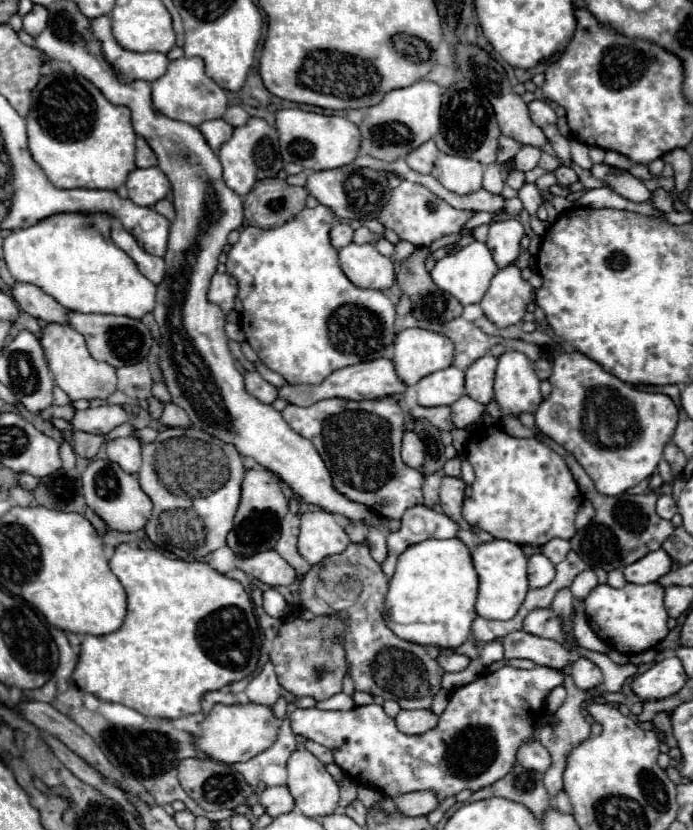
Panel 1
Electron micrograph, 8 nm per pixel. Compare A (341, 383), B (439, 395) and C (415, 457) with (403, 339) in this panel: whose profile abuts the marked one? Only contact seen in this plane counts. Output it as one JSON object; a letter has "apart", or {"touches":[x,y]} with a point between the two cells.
{"A":{"touches":[396,374]},"B":{"touches":[434,372]},"C":"apart"}

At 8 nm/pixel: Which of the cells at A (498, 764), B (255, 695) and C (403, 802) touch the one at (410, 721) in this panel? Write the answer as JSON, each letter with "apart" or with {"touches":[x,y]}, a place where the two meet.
{"A":{"touches":[413,734]},"B":"apart","C":"apart"}

